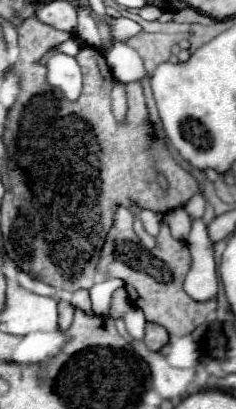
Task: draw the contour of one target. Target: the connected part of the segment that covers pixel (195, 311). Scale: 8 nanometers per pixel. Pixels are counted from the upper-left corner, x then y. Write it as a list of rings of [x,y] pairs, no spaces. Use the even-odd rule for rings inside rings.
[[[119,208],[115,212],[115,222],[107,234],[107,240],[101,250],[101,258],[97,268],[103,272],[103,278],[121,278],[125,282],[125,290],[129,300],[145,312],[147,322],[155,322],[163,326],[169,336],[185,336],[193,332],[199,324],[207,320],[211,312],[215,312],[215,300],[211,302],[195,302],[183,290],[185,274],[189,272],[191,256],[185,242],[175,240],[169,234],[167,224],[161,226],[157,236],[157,248],[151,252],[143,252],[137,246],[137,236],[133,232],[133,216],[127,208]]]

